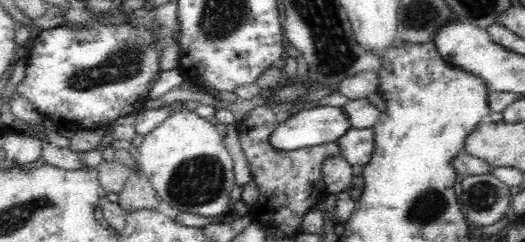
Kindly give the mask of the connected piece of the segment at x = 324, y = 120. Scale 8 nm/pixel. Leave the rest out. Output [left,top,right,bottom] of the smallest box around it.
[273,107,352,151]

